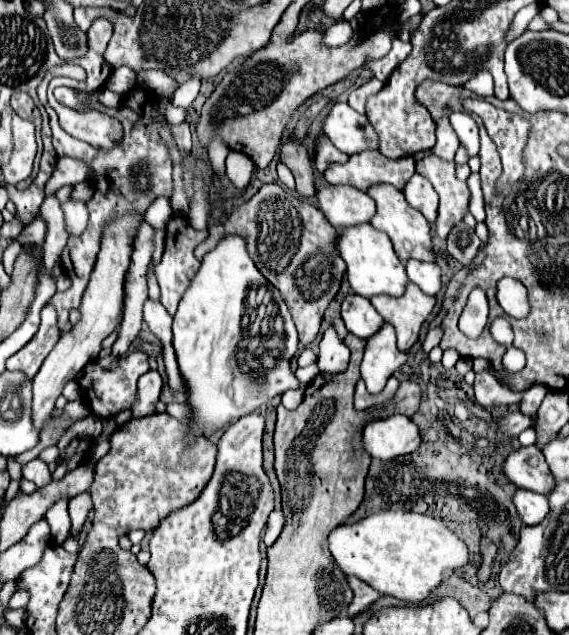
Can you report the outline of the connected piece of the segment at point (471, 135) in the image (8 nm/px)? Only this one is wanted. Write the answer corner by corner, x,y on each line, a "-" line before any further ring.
452,113
450,123
452,123
452,129
456,131
456,135
460,139
460,145
466,149
468,157
478,155
480,141
478,141
478,125
476,125
476,121
470,115

